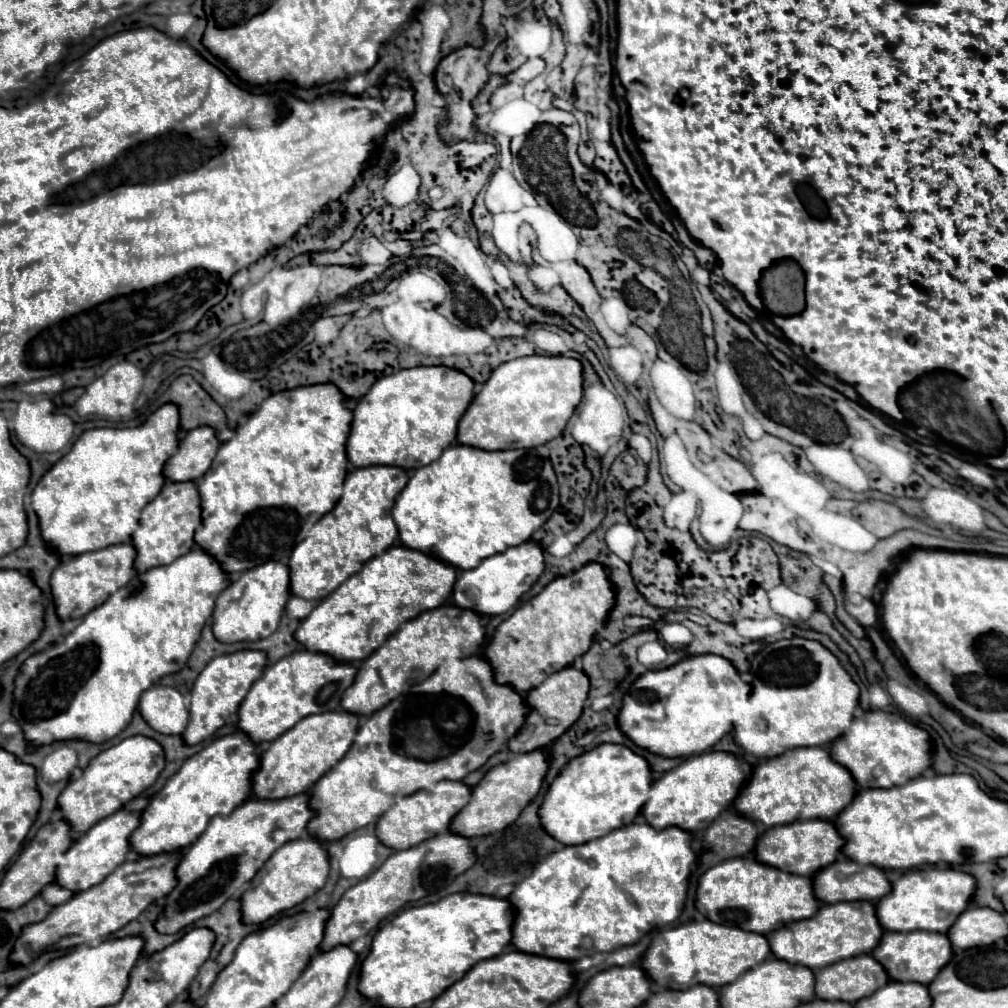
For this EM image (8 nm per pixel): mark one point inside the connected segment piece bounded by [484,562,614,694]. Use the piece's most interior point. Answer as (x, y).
(549, 632)

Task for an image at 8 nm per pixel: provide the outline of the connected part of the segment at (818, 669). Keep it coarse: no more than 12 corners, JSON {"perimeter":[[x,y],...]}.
{"perimeter":[[816,640],[754,656],[734,742],[756,758],[842,736],[860,688]]}

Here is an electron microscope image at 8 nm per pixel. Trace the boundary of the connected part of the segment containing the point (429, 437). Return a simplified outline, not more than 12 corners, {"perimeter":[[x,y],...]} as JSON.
{"perimeter":[[382,376],[352,412],[354,468],[422,468],[456,442],[474,382]]}

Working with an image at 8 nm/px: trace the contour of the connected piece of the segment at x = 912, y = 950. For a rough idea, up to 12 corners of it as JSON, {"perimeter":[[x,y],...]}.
{"perimeter":[[884,932],[872,956],[890,980],[930,984],[950,962],[946,936]]}

